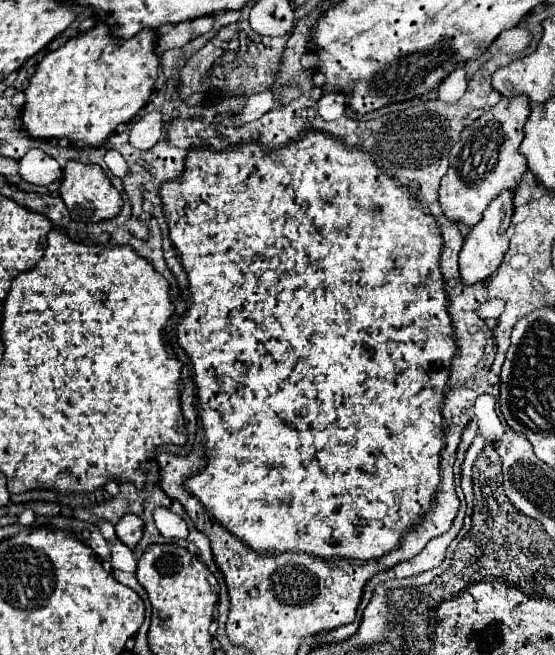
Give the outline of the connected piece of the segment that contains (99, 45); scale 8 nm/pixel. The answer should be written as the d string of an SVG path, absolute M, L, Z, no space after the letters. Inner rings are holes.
M98 23L88 33L80 33L68 39L56 51L48 51L46 57L38 63L36 73L30 77L30 85L24 91L26 103L22 111L22 123L30 137L36 139L62 139L68 137L72 143L100 147L106 143L108 135L120 123L128 123L154 93L154 83L158 79L160 57L156 55L158 35L154 29L142 29L130 39L114 37L106 23Z

